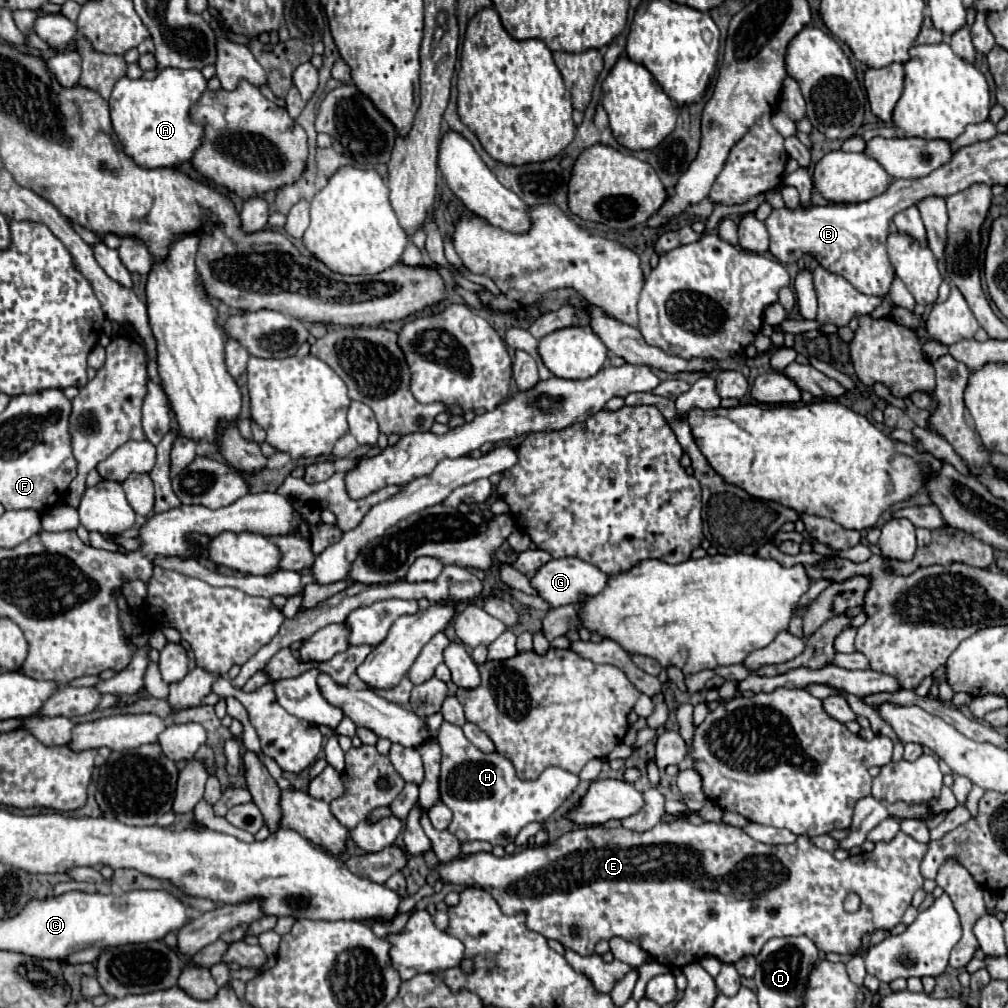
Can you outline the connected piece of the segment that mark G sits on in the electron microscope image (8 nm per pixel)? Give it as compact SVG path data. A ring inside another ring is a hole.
M553 558L545 566L541 566L541 570L537 570L537 574L529 582L543 600L547 600L553 608L557 608L565 604L579 604L581 602L579 596L599 594L607 584L607 574L603 574L601 570L597 570L597 566L587 564L579 558Z

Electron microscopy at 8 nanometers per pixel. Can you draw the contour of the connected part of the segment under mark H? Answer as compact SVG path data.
M443 722L439 732L437 732L437 742L443 752L443 762L441 762L441 800L453 810L453 820L449 824L449 832L459 840L459 842L473 842L473 840L485 840L491 846L507 846L509 842L515 840L519 830L527 826L529 822L545 822L563 802L565 798L575 790L579 784L579 778L567 770L561 768L547 768L537 780L525 782L517 778L513 764L493 752L485 754L479 748L475 748L463 734L463 730L455 724Z

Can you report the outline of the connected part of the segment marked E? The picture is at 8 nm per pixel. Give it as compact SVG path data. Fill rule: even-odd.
M677 820L659 822L641 834L623 826L611 830L603 826L579 828L551 844L527 848L511 856L499 858L493 852L479 852L457 858L457 862L439 862L435 870L445 884L487 890L507 916L523 912L529 930L539 932L547 940L559 940L565 948L579 954L593 954L599 940L621 936L639 944L653 960L671 968L683 968L701 956L715 956L721 962L735 964L747 954L757 956L773 936L805 934L823 952L853 954L865 934L889 930L901 922L915 890L923 886L919 866L925 852L927 844L899 832L889 842L877 842L873 852L839 862L831 852L813 846L807 836L799 836L793 844L767 846L729 824L705 822L695 826ZM851 892L861 898L861 908L855 914L843 910L843 900ZM571 926L579 928L579 938L571 938Z

